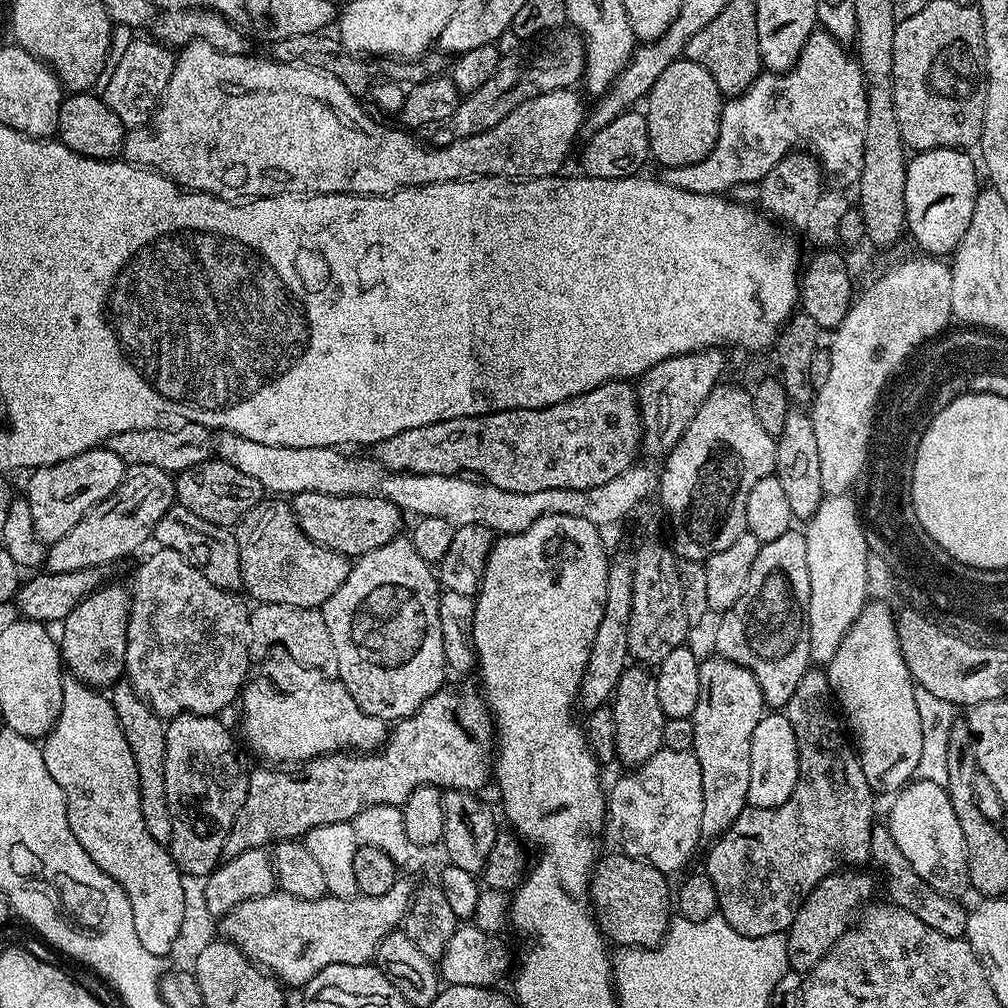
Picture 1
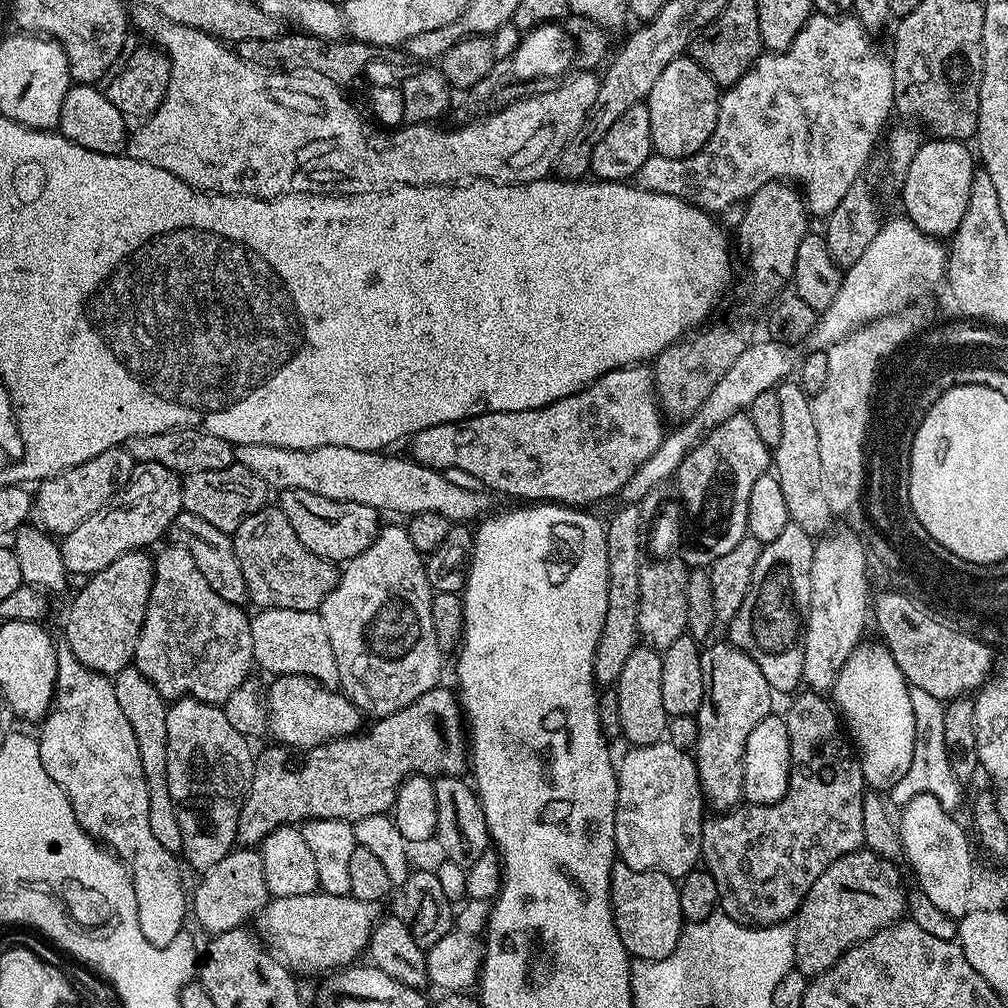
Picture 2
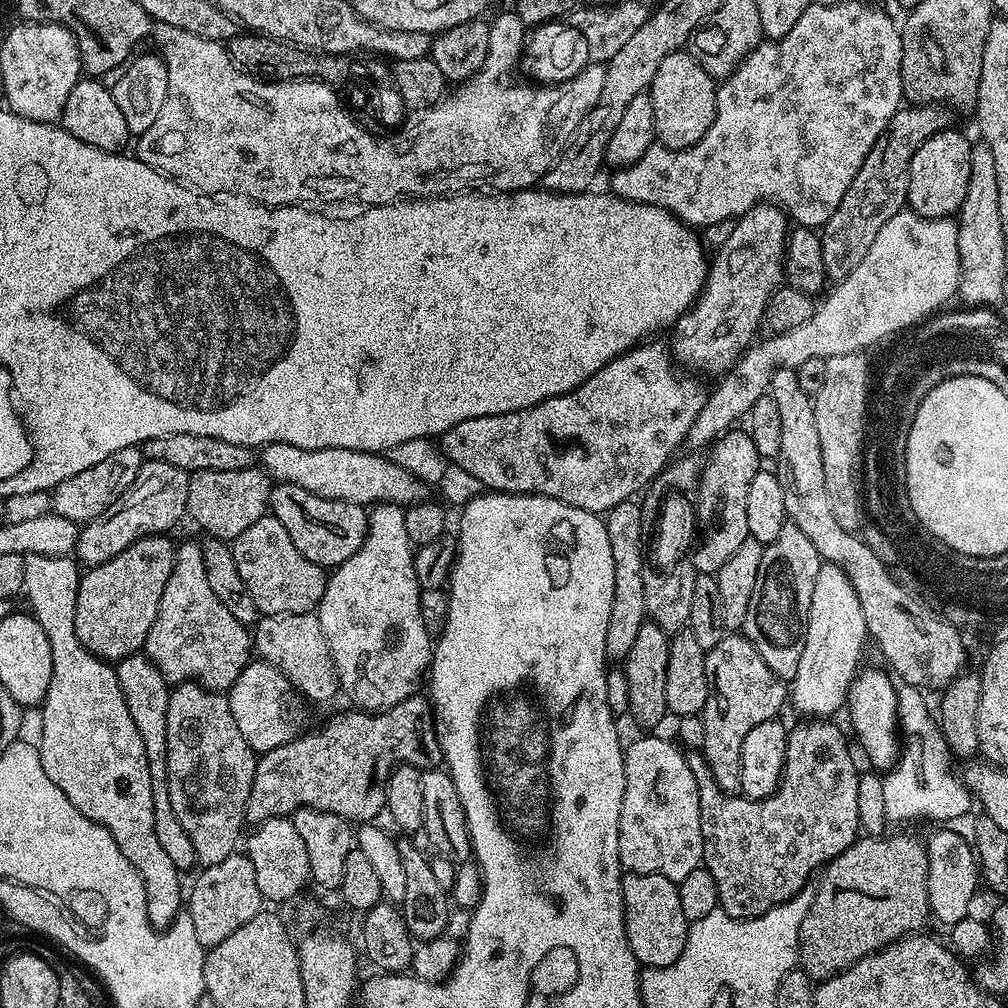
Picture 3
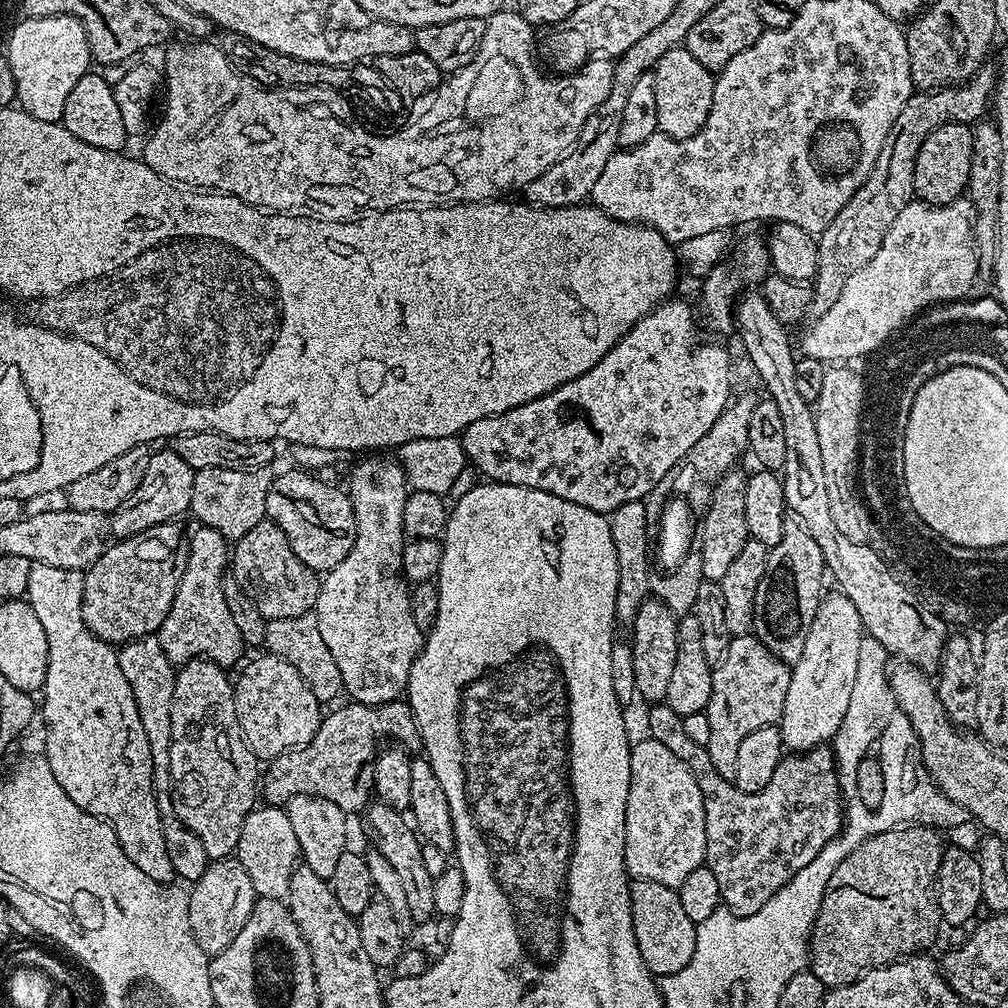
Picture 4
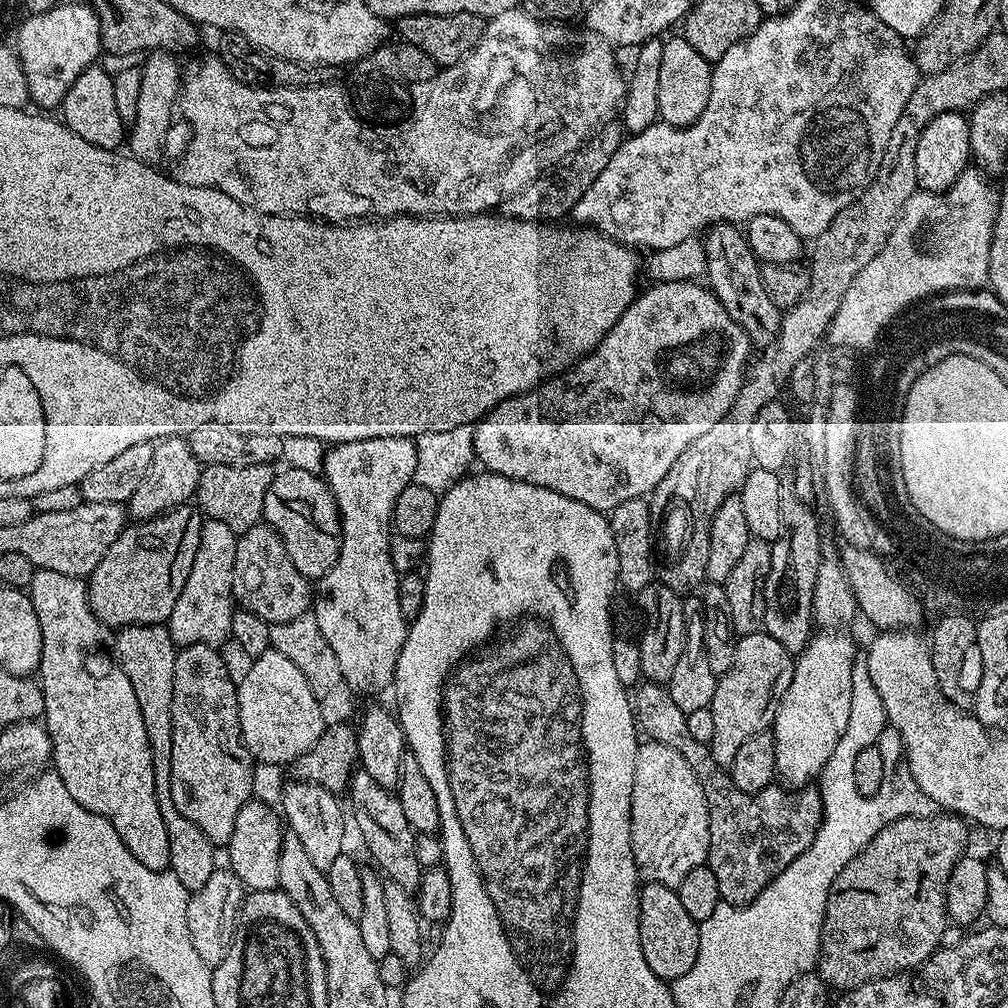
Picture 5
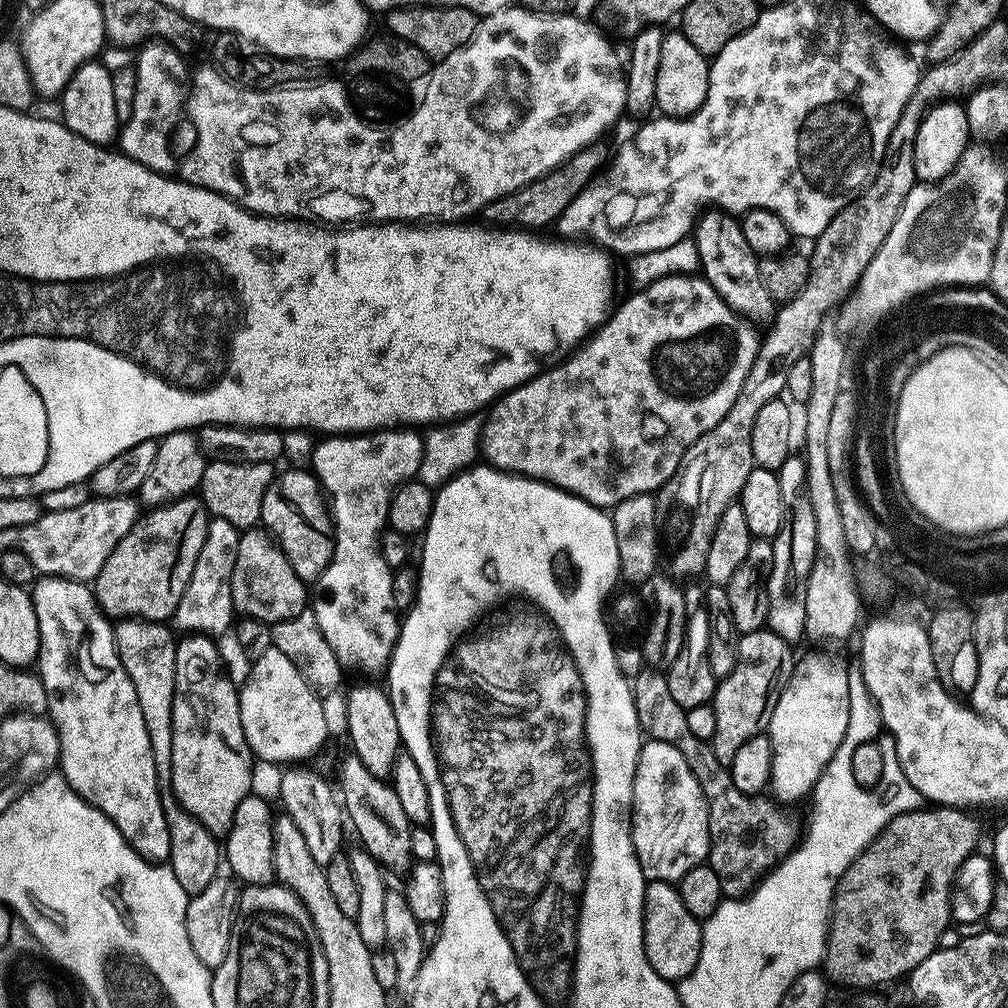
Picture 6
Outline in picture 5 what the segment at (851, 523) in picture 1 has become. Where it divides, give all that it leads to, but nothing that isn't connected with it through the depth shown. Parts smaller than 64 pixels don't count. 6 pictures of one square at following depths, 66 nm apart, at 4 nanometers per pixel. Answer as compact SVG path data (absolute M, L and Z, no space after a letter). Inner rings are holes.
M820 630L795 657L796 669L770 729L776 737L776 771L785 785L799 790L823 772L850 719L852 663L858 652L844 630Z

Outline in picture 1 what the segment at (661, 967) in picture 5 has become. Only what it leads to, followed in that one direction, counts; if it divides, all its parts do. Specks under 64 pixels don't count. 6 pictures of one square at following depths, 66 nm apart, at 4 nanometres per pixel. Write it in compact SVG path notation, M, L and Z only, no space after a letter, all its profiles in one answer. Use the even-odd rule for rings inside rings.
M616 850L613 856L604 854L597 859L590 877L592 910L596 913L600 931L613 945L620 948L655 948L664 941L668 925L674 919L674 892L671 887L668 889L668 880L669 877L652 864L634 856L625 856L620 850Z

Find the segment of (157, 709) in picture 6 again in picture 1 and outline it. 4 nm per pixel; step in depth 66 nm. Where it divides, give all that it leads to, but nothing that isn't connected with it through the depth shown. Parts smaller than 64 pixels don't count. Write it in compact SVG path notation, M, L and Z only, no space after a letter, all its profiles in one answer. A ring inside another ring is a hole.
M127 682L113 684L110 699L114 706L114 714L118 714L118 722L122 726L122 734L126 734L126 742L130 742L130 750L134 754L134 766L138 766L138 782L142 798L142 819L146 822L146 830L150 830L154 842L165 846L172 843L172 805L166 802L166 727L165 721L133 690Z

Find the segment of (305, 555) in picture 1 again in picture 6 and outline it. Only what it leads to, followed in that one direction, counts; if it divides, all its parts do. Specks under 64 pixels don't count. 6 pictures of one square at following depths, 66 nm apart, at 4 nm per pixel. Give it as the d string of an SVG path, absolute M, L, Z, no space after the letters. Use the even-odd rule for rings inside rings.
M263 527L241 531L232 579L232 606L237 617L261 620L269 626L294 618L309 607L310 592L304 588L305 581L294 574L294 566Z

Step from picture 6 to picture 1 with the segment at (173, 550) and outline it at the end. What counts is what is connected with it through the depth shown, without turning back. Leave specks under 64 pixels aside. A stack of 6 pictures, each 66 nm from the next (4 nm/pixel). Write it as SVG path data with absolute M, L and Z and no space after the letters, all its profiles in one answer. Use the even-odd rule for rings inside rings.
M105 582L98 590L94 590L62 621L64 633L59 633L60 658L63 667L75 679L89 684L97 690L111 689L113 684L121 683L124 676L124 659L126 658L126 642L128 641L128 616L132 613L132 598L127 587Z

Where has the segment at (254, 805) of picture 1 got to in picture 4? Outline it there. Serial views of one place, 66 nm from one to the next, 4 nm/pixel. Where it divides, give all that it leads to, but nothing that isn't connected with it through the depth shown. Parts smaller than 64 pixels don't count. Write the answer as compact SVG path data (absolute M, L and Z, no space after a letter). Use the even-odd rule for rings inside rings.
M401 698L392 700L389 704L357 704L347 702L341 708L336 708L332 713L325 715L321 719L314 734L308 744L300 748L290 749L278 757L274 757L267 765L266 771L262 776L262 796L269 805L287 805L290 798L298 794L310 794L318 798L324 798L326 802L334 802L345 814L363 813L367 809L374 796L374 770L376 769L376 757L378 749L381 747L380 740L384 742L395 742L400 746L416 744L418 733L416 730L416 717L412 715L412 708L408 705L407 699Z

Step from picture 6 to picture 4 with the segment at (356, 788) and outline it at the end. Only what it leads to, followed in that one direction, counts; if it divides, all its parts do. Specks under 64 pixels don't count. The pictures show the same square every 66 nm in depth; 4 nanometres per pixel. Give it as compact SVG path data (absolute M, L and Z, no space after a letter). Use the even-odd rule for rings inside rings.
M379 802L369 803L362 819L368 827L368 836L371 847L377 848L378 851L394 866L394 874L397 882L402 885L402 892L406 898L406 910L410 910L410 918L416 924L422 924L427 920L433 919L437 915L434 906L434 886L435 879L426 871L426 865L422 862L422 850L424 844L418 835L415 827L406 819L405 813L398 808L391 808Z

